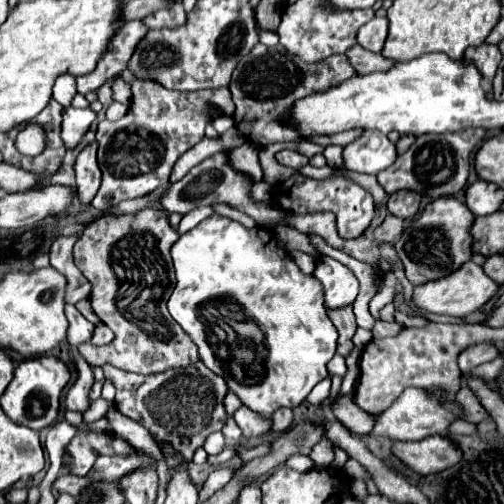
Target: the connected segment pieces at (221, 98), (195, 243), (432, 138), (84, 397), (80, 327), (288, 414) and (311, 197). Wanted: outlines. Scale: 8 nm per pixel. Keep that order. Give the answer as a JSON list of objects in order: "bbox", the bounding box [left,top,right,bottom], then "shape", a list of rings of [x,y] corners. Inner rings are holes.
[{"bbox":[92,81,234,211],"shape":[[[134,81],[132,101],[126,115],[116,123],[104,123],[104,127],[98,127],[96,141],[102,185],[92,207],[104,211],[124,199],[142,197],[168,183],[178,157],[204,137],[204,125],[208,119],[206,103],[218,105],[222,113],[234,113],[234,101],[226,87],[178,93],[158,85],[158,81]]]},{"bbox":[168,213,338,417],"shape":[[[218,213],[210,215],[208,219],[204,219],[202,223],[198,223],[194,229],[190,229],[188,233],[184,233],[174,245],[172,245],[172,261],[174,261],[174,269],[176,269],[176,287],[168,299],[168,311],[174,317],[174,321],[180,323],[180,327],[190,335],[190,339],[198,345],[200,351],[200,359],[208,365],[208,369],[212,369],[214,373],[218,373],[220,377],[224,377],[226,385],[230,391],[234,391],[240,401],[244,405],[248,405],[252,411],[260,413],[262,417],[272,417],[272,413],[278,407],[296,407],[300,405],[308,393],[312,391],[312,387],[322,381],[324,377],[328,377],[326,371],[326,363],[334,357],[336,351],[336,339],[338,333],[332,325],[332,321],[328,319],[326,307],[324,307],[324,293],[322,293],[322,283],[314,277],[314,275],[306,275],[298,269],[298,265],[292,261],[292,257],[284,257],[284,251],[278,247],[276,241],[268,241],[262,239],[262,229],[254,227],[254,229],[246,229],[242,223],[232,221],[228,217],[222,217]],[[240,339],[250,339],[250,349],[242,347]]]},{"bbox":[376,129,484,199],"shape":[[[466,129],[456,133],[424,133],[422,137],[416,137],[414,145],[406,153],[398,155],[398,159],[388,169],[376,175],[378,183],[386,189],[386,193],[392,193],[396,189],[412,189],[420,195],[428,195],[434,199],[454,195],[464,189],[470,169],[470,153],[482,143],[484,135],[484,129]]]},{"bbox":[64,347,94,411],"shape":[[[70,347],[68,353],[70,353],[72,361],[74,361],[78,379],[68,389],[68,393],[64,397],[64,405],[66,405],[66,409],[86,411],[90,407],[90,403],[88,403],[88,391],[90,391],[90,387],[94,383],[94,373],[92,373],[92,367],[86,363],[86,359],[74,347]]]},{"bbox":[66,307,94,347],"shape":[[[66,307],[66,317],[68,317],[68,343],[78,347],[84,341],[90,341],[94,325],[90,325],[90,321],[86,321],[82,317],[82,313],[78,313],[76,307]]]},{"bbox":[272,409,292,431],"shape":[[[278,409],[278,413],[274,413],[272,417],[272,431],[284,431],[292,425],[292,409]]]},{"bbox":[274,175,374,239],"shape":[[[292,175],[288,181],[284,181],[276,191],[274,191],[274,201],[286,211],[294,213],[316,213],[316,211],[332,211],[338,219],[338,235],[342,239],[356,239],[360,237],[372,223],[374,219],[374,201],[372,193],[366,191],[351,179],[342,175],[342,187],[338,187],[336,180],[329,177],[323,180],[308,179],[300,175]]]}]

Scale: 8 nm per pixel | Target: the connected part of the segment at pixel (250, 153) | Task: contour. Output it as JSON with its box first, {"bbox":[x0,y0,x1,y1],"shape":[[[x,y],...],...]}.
{"bbox":[226,141,262,181],"shape":[[[246,141],[236,149],[227,150],[226,153],[230,157],[230,163],[234,165],[234,169],[250,175],[254,181],[260,181],[262,169],[260,169],[260,163],[258,163],[258,151],[260,151],[260,147]]]}

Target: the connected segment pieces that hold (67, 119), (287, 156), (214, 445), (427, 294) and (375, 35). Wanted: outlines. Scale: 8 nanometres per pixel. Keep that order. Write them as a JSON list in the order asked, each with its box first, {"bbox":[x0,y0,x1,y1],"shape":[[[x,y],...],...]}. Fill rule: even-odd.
[{"bbox":[62,107,96,147],"shape":[[[68,107],[64,109],[62,115],[62,139],[66,147],[76,147],[82,139],[82,135],[88,131],[90,123],[96,119],[96,113],[88,107],[88,109],[74,109]]]},{"bbox":[276,149,308,169],"shape":[[[288,149],[276,153],[276,161],[286,165],[286,167],[292,167],[292,169],[300,169],[300,167],[308,165],[308,157],[306,155],[302,155],[298,151],[288,151]]]},{"bbox":[204,433,224,455],"shape":[[[212,433],[206,443],[204,443],[204,449],[208,455],[218,455],[222,449],[224,449],[224,435],[222,433]]]},{"bbox":[414,261,498,317],"shape":[[[468,261],[466,265],[462,265],[460,269],[456,269],[454,273],[438,279],[438,281],[428,281],[422,285],[414,287],[414,303],[430,313],[438,313],[438,315],[452,315],[452,317],[464,317],[474,313],[476,309],[480,309],[494,293],[498,291],[498,283],[492,281],[480,265]]]},{"bbox":[358,17,388,53],"shape":[[[374,17],[372,21],[368,21],[366,25],[362,25],[358,29],[358,43],[374,53],[382,51],[386,37],[388,37],[388,19],[386,17]]]}]

